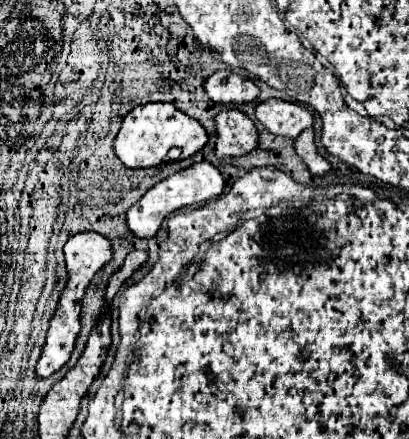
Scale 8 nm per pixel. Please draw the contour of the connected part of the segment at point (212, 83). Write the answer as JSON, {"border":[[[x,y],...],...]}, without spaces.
{"border":[[[218,71],[214,73],[206,85],[206,93],[212,101],[228,105],[228,103],[250,103],[260,95],[260,89],[254,81],[240,73],[232,71]]]}

